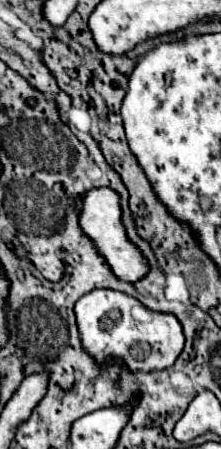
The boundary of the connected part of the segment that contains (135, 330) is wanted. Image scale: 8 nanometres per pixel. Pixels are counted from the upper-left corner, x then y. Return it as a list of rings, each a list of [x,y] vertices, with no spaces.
[[[94,289],[78,299],[74,311],[82,345],[98,363],[104,363],[104,359],[112,355],[126,363],[130,371],[154,371],[172,367],[184,349],[184,331],[172,313],[152,311],[122,291]]]

